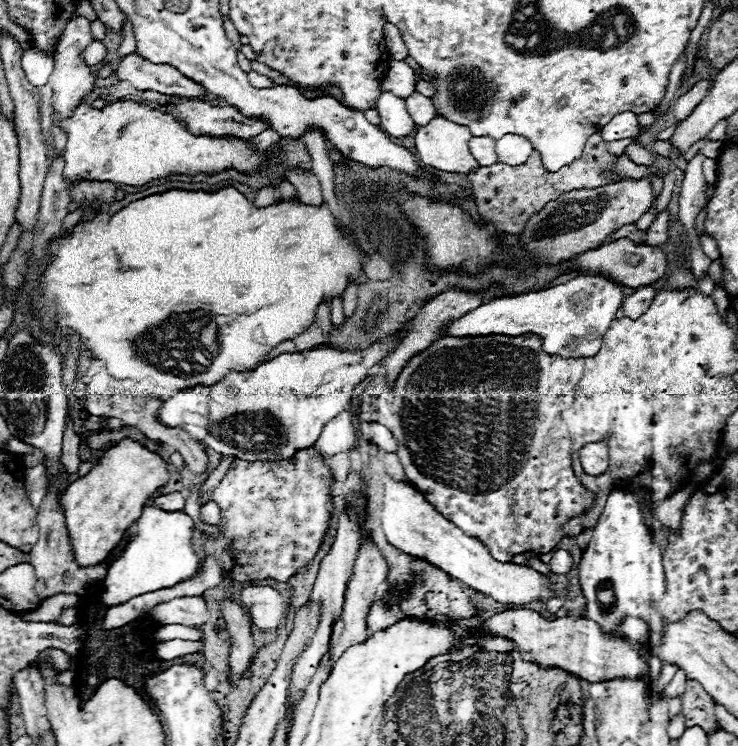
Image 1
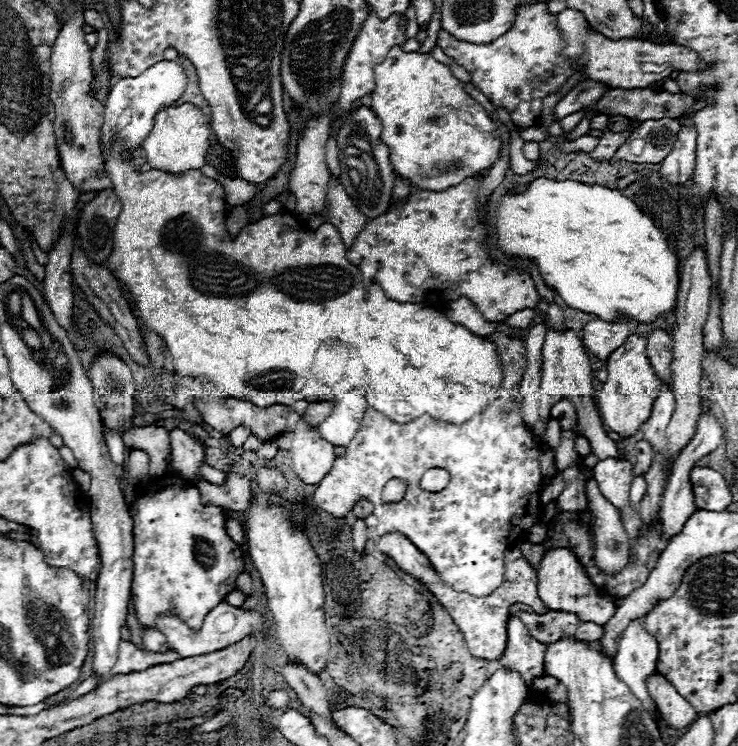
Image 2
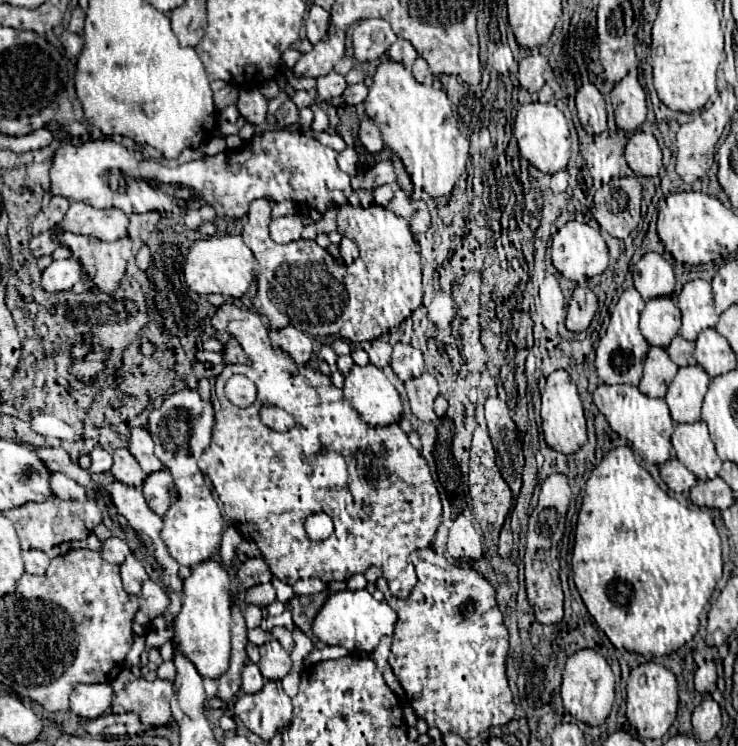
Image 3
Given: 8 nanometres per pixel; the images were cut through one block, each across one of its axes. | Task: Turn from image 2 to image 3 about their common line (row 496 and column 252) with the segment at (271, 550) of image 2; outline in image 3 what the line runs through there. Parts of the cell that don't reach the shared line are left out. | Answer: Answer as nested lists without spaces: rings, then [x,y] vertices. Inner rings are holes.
[[[210,236],[196,240],[190,246],[190,254],[186,258],[183,272],[186,284],[202,296],[222,294],[222,296],[240,298],[254,280],[254,266],[256,266],[254,254],[244,244],[242,236]]]

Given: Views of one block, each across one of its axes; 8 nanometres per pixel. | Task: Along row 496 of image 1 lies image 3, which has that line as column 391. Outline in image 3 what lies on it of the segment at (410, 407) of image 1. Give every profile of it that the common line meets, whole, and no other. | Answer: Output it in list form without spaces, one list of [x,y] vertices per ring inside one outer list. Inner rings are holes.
[[[224,302],[212,316],[212,326],[218,332],[234,336],[252,360],[250,366],[226,366],[216,378],[220,412],[216,412],[212,442],[198,460],[200,470],[212,480],[228,520],[238,532],[246,532],[246,536],[258,544],[272,574],[286,584],[296,584],[302,578],[320,578],[324,582],[348,580],[356,572],[366,572],[370,566],[378,566],[384,572],[390,592],[396,598],[406,598],[418,580],[410,554],[432,544],[442,514],[440,496],[422,454],[410,446],[408,436],[398,424],[384,428],[364,424],[360,414],[354,412],[350,402],[344,398],[342,390],[332,384],[330,376],[308,366],[296,366],[288,354],[276,350],[270,344],[268,326],[256,312]],[[232,372],[244,374],[256,384],[258,396],[252,406],[238,408],[226,398],[224,384]],[[262,406],[278,406],[290,412],[296,426],[288,432],[266,428],[260,422]],[[354,436],[356,442],[352,440]],[[352,466],[356,468],[356,476],[350,476]],[[314,512],[326,512],[334,520],[334,534],[320,542],[310,540],[304,532],[304,520]]]

